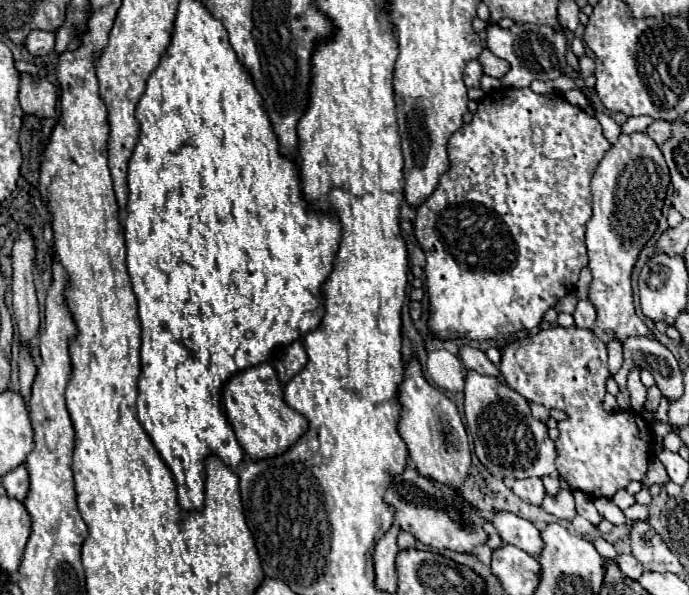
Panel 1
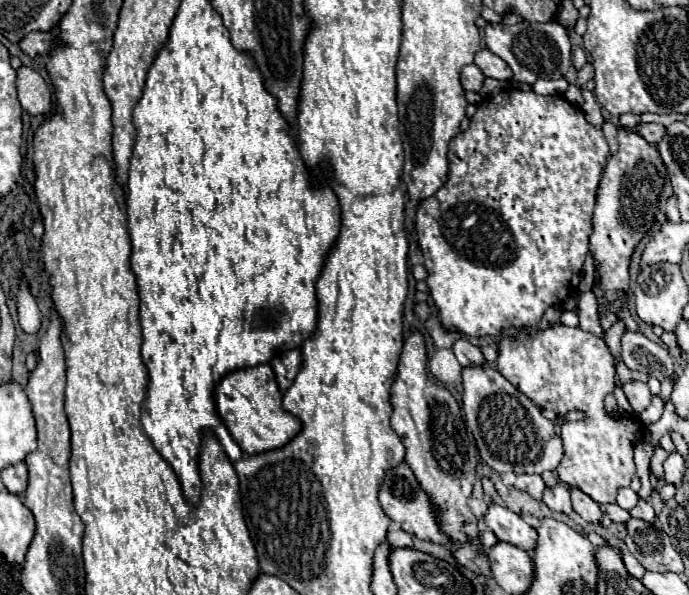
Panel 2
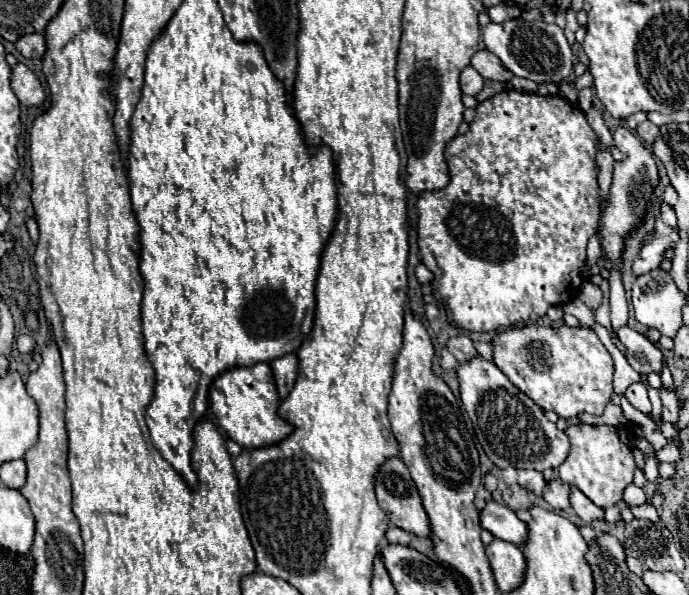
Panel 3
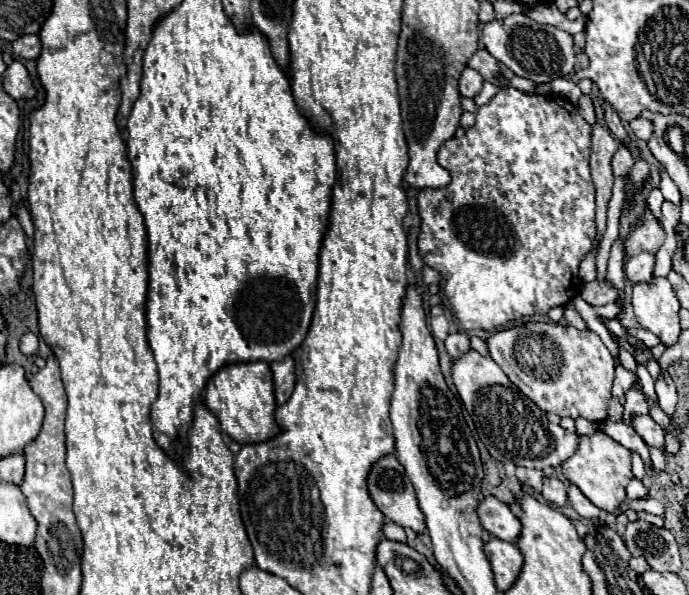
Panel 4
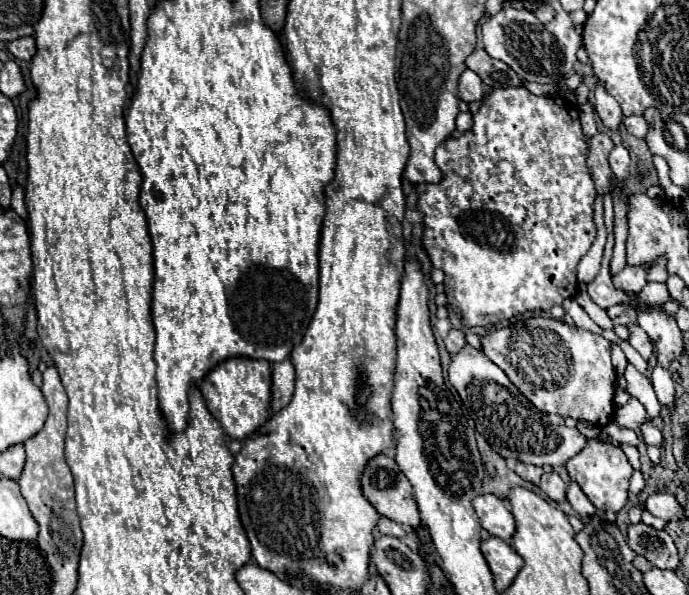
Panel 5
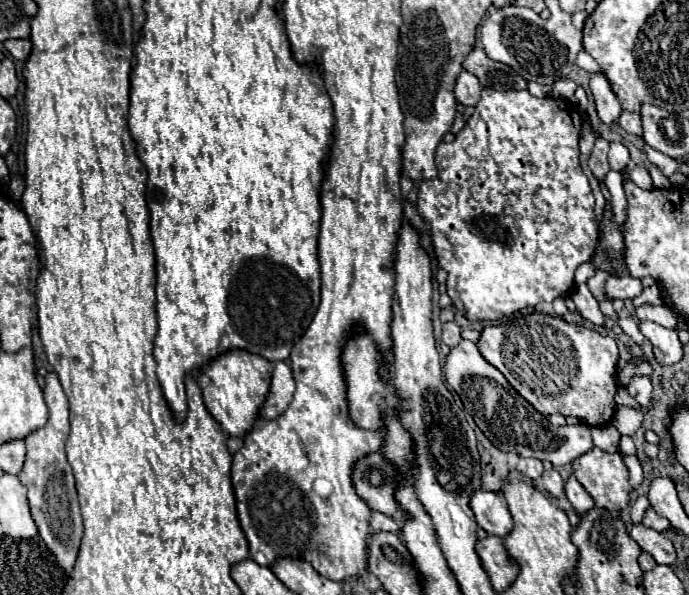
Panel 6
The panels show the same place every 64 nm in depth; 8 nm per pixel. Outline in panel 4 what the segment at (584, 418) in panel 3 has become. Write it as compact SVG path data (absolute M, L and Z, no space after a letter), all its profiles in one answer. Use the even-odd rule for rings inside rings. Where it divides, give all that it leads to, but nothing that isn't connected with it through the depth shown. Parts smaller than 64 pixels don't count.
M612 397L608 402L608 418L605 420L605 422L621 421L623 411L624 411L624 407L619 402L618 398Z

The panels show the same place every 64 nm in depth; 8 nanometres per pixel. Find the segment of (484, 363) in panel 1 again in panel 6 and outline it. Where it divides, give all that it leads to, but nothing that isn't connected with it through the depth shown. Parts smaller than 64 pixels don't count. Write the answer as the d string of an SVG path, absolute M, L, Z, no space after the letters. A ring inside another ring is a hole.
M446 322L446 324L442 326L442 342L452 348L452 346L456 346L460 340L462 340L462 336L460 336L460 326L458 326L456 322Z

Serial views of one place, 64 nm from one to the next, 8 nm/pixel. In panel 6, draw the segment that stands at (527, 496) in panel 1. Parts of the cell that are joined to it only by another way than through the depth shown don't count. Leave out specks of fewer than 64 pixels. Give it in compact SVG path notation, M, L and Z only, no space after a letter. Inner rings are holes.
M520 458L516 468L518 468L518 472L522 472L524 476L528 476L532 480L536 480L542 474L542 462L536 458Z

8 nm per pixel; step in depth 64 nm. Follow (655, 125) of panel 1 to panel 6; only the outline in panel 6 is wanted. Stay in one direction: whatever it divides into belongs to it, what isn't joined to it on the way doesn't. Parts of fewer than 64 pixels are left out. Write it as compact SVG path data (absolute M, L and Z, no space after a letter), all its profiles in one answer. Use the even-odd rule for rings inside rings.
M622 112L620 118L618 118L618 124L620 124L626 132L630 132L630 134L636 134L636 136L642 134L640 114L638 114L638 112Z

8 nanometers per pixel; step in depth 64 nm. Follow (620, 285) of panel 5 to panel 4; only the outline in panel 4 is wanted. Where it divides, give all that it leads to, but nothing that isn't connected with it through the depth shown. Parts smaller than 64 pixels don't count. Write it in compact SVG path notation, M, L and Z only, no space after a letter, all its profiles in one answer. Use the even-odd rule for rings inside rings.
M642 252L642 254L628 260L624 272L632 284L640 284L640 280L650 280L652 268L654 268L654 254Z

